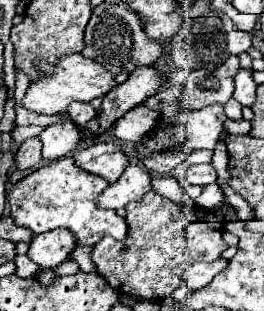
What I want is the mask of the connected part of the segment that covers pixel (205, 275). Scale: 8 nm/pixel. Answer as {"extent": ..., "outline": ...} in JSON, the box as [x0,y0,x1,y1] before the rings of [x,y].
{"extent":[183,259,227,289],"outline":[[[217,259],[213,263],[193,263],[189,269],[185,269],[183,273],[183,281],[191,287],[191,289],[201,289],[207,283],[211,283],[211,279],[223,271],[223,267],[227,267],[225,259]]]}

